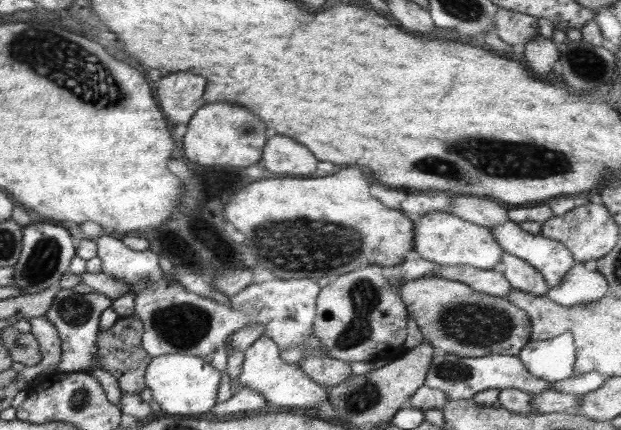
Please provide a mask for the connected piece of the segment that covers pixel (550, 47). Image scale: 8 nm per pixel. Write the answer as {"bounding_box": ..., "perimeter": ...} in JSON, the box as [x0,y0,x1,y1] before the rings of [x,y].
{"bounding_box":[521,34,560,79],"perimeter":[[[534,34],[530,40],[522,45],[521,49],[526,57],[529,70],[536,73],[536,77],[548,79],[548,72],[560,59],[559,49],[553,39],[546,38],[542,34]]]}

